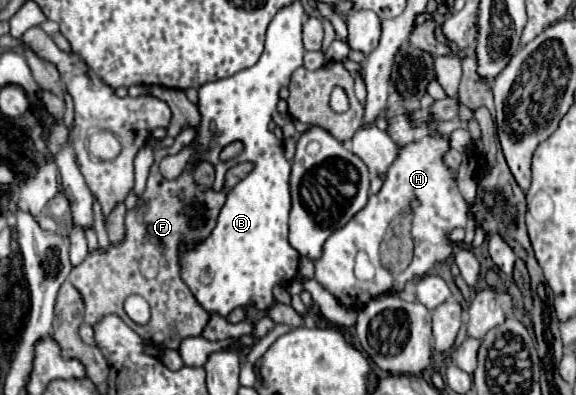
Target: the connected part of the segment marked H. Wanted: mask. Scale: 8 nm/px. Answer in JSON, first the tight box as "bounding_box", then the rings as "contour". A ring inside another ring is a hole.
{"bounding_box":[314,92,466,308],"contour":[[[392,92],[390,94],[390,108],[386,110],[386,118],[390,120],[388,134],[402,146],[398,158],[390,166],[384,186],[378,194],[368,198],[368,204],[340,230],[336,230],[324,244],[322,258],[314,262],[316,266],[316,280],[330,290],[332,296],[338,298],[340,304],[346,308],[362,308],[368,304],[370,298],[380,296],[392,290],[394,278],[392,274],[380,264],[380,242],[388,228],[388,224],[402,212],[402,208],[410,208],[412,212],[412,238],[414,238],[414,272],[418,276],[426,274],[436,262],[446,260],[452,254],[452,246],[446,234],[454,228],[466,226],[466,200],[456,188],[454,170],[448,168],[442,160],[444,152],[450,148],[446,138],[434,138],[428,124],[418,128],[408,124],[404,112],[404,100]],[[357,254],[367,256],[373,265],[375,275],[358,279],[354,274]]]}

